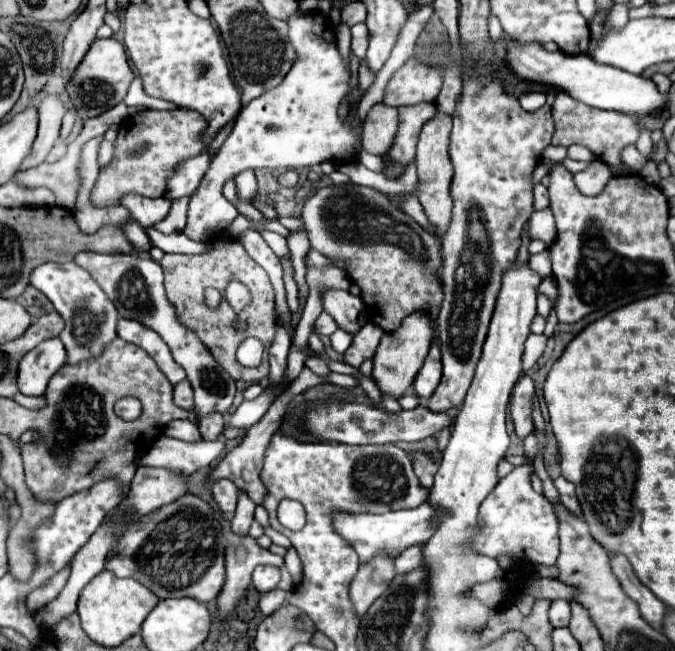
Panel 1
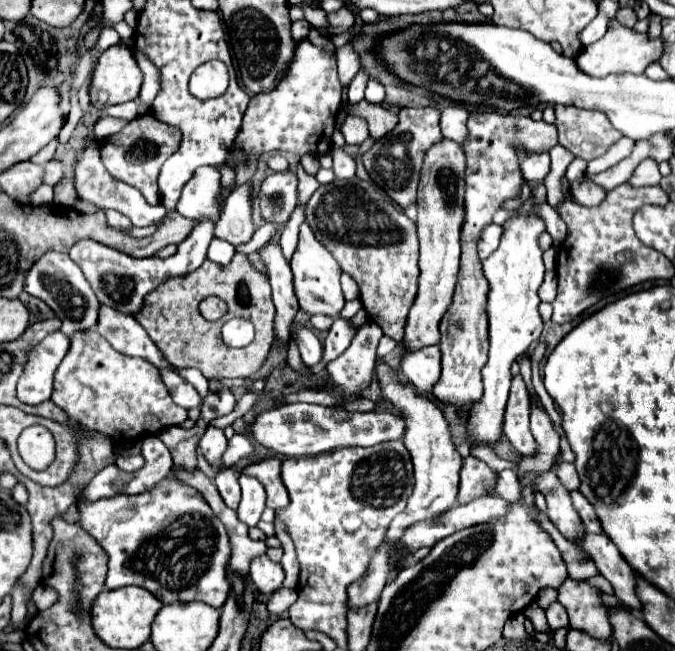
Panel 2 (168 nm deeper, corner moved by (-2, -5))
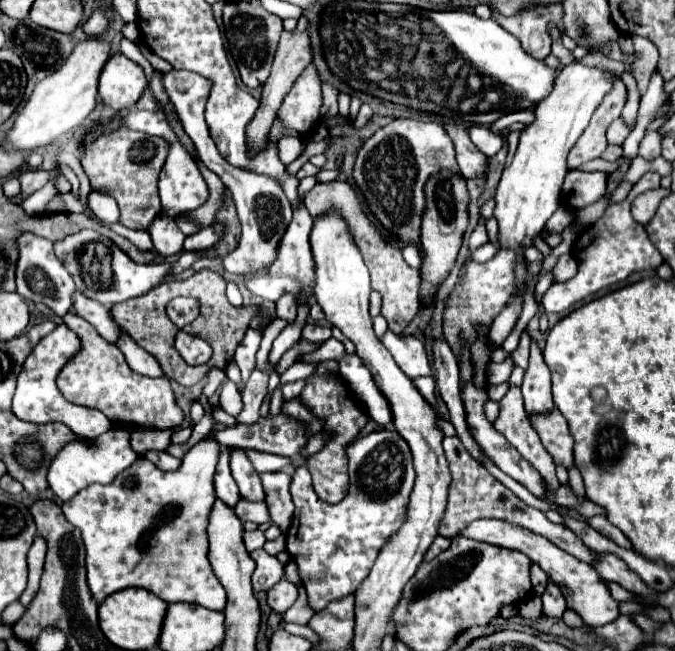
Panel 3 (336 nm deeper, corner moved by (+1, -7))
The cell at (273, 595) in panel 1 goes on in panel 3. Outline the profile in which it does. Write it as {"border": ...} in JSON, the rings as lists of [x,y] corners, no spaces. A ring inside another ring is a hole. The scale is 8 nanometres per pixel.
{"border":[[[284,577],[268,591],[268,605],[272,607],[272,611],[282,615],[286,609],[294,605],[296,597],[298,597],[298,587]]]}

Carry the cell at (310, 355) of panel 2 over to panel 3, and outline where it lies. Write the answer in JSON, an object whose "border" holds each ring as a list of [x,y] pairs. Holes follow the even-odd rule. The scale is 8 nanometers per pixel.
{"border":[[[280,297],[280,301],[276,301],[276,311],[280,319],[286,319],[288,323],[292,323],[296,319],[296,301],[294,297]]]}

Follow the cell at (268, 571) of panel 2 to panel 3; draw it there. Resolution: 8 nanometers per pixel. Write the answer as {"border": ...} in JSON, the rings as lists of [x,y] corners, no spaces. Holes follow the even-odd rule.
{"border":[[[256,549],[250,555],[256,561],[256,571],[252,575],[254,591],[268,591],[284,577],[284,565],[276,557],[268,555],[264,549]]]}

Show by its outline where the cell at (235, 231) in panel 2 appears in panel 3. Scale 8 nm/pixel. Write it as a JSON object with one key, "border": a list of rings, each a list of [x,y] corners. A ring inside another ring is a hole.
{"border":[[[212,225],[206,231],[200,231],[200,233],[194,233],[194,235],[186,237],[186,241],[184,241],[186,251],[204,251],[204,249],[210,249],[218,241],[220,231],[222,231],[220,225]]]}

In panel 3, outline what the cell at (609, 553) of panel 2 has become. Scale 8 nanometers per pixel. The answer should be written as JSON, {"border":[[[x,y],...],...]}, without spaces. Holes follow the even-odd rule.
{"border":[[[444,437],[442,447],[444,447],[444,455],[446,455],[448,467],[450,467],[452,481],[450,481],[450,487],[448,487],[446,511],[444,511],[444,517],[442,517],[440,525],[438,525],[438,535],[454,539],[454,537],[460,535],[460,529],[464,529],[468,523],[472,523],[476,519],[502,519],[502,521],[508,521],[512,525],[520,525],[520,527],[524,527],[524,529],[528,529],[532,533],[544,535],[546,539],[556,543],[560,549],[572,553],[580,561],[592,563],[592,557],[594,557],[592,549],[588,549],[568,527],[550,523],[542,511],[538,511],[538,509],[526,505],[524,501],[520,501],[508,487],[504,487],[498,479],[494,479],[486,471],[486,467],[478,465],[478,461],[474,461],[466,453],[466,449],[460,443],[458,437]]]}

